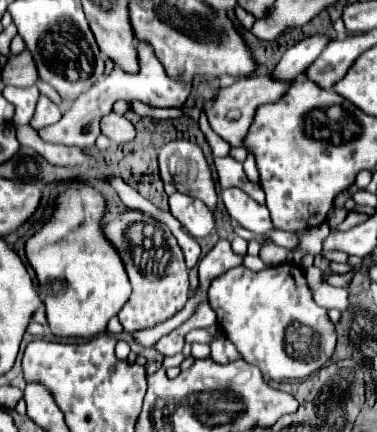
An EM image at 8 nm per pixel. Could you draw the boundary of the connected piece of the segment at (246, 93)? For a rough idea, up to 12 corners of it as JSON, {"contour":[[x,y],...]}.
{"contour":[[243,77],[205,107],[213,131],[243,147],[257,107],[293,81]]}

